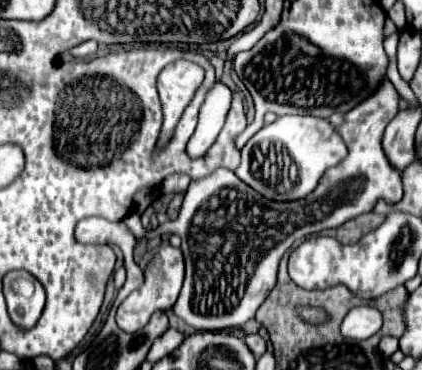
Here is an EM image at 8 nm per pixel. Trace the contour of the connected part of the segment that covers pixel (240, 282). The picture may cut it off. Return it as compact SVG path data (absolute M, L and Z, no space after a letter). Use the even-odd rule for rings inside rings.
M382 78L376 92L360 102L360 106L352 108L346 114L346 122L336 128L338 134L344 138L348 146L348 156L334 168L326 170L318 188L296 202L272 202L264 196L256 194L248 184L240 182L240 178L230 170L216 170L208 178L190 182L178 218L164 224L168 234L178 234L182 238L182 254L186 262L186 278L182 292L174 304L174 312L196 330L224 330L224 328L238 328L244 326L248 320L254 318L260 304L268 298L272 286L276 284L278 264L284 252L296 242L312 234L312 226L318 226L318 232L326 228L338 228L344 222L372 212L378 200L386 204L396 204L402 198L402 180L400 172L392 168L384 150L382 150L382 134L388 126L390 118L394 118L400 110L398 104L400 96L388 78Z

